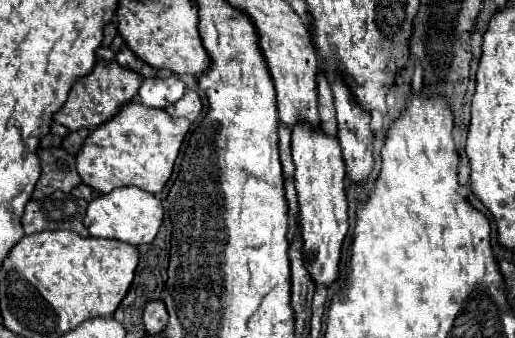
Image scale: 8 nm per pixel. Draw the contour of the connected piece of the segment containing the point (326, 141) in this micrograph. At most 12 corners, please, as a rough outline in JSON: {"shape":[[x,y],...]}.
{"shape":[[292,128],[302,256],[338,278],[348,232],[344,160],[334,136]]}

